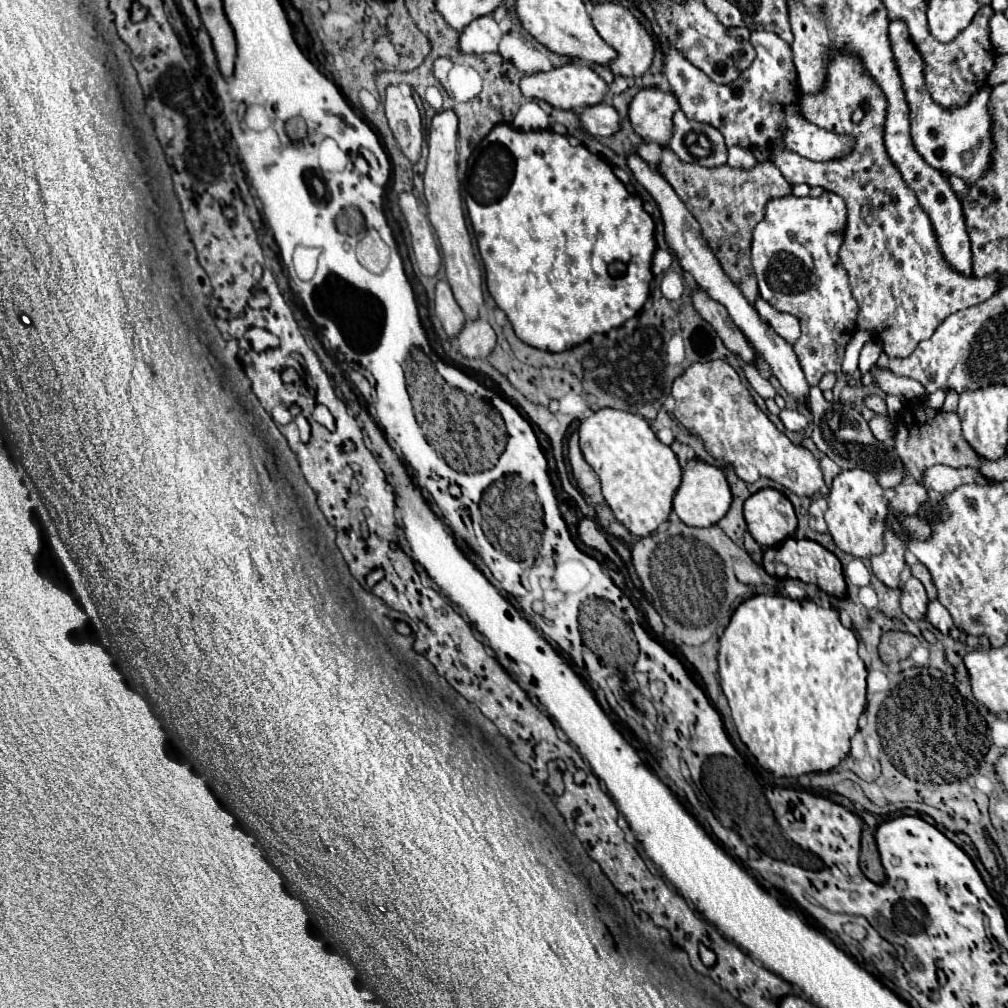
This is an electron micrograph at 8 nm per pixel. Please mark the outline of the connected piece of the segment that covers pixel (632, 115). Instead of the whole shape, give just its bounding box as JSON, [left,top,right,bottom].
[628,86,680,146]

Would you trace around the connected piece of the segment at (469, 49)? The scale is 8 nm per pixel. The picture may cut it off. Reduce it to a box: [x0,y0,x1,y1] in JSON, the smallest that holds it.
[460,16,502,54]

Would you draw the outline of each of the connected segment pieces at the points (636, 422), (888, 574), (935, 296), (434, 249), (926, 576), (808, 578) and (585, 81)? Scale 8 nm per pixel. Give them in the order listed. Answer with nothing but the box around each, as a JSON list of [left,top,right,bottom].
[[578,408,682,536],[872,532,906,588],[770,54,1000,358],[398,192,440,276],[912,562,936,600],[764,538,846,598],[520,60,608,112]]

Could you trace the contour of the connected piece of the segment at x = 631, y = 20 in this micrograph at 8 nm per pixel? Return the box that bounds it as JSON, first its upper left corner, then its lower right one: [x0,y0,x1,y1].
[590,2,654,78]

